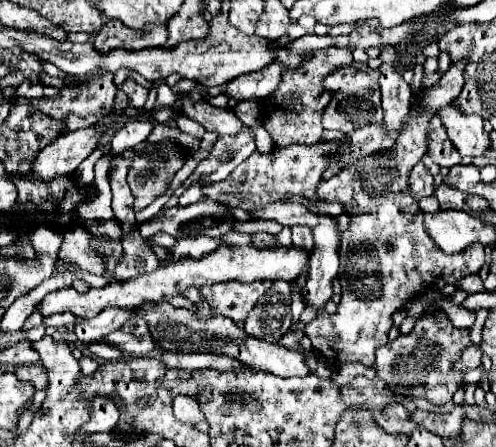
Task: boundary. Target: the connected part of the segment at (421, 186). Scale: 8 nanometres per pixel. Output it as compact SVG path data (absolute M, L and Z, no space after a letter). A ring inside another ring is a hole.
M423 162L415 164L415 168L411 170L411 178L409 178L409 192L419 200L419 198L427 198L433 196L435 186L433 186L433 176L431 172L425 168Z

